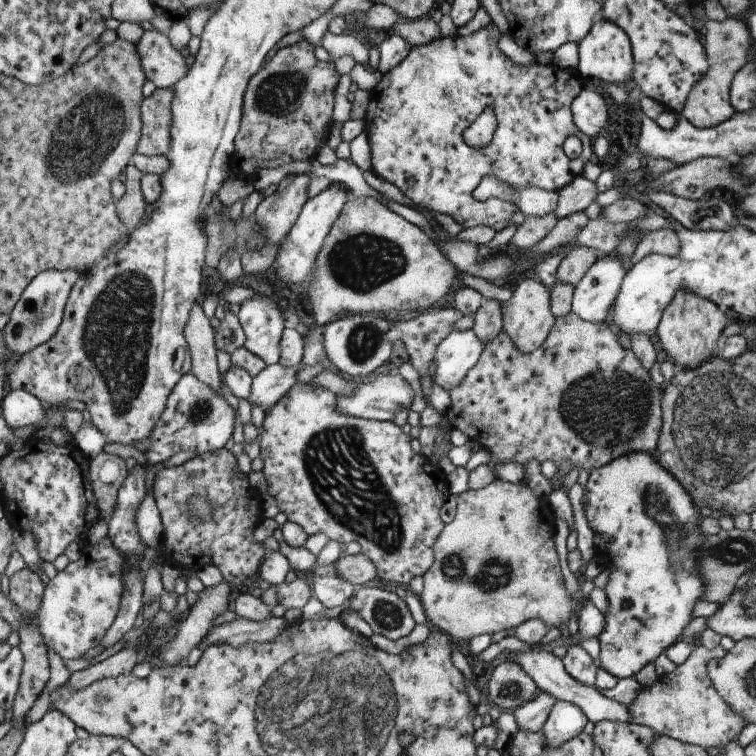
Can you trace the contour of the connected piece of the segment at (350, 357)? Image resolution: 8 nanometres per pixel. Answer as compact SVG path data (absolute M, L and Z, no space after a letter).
M351 314L341 320L331 322L329 326L323 328L323 346L325 346L325 358L335 366L335 372L339 372L343 378L353 378L353 376L367 376L375 372L379 366L385 366L395 348L387 334L391 332L391 320L381 318L379 314Z

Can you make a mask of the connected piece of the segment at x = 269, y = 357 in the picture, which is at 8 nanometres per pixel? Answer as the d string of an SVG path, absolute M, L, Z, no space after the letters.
M257 294L243 302L237 316L247 336L245 348L263 358L269 366L281 364L281 338L289 328L289 316L283 314L279 304Z

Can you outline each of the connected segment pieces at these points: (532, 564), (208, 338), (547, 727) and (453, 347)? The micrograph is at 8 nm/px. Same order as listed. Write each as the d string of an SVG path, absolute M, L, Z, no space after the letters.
M493 480L489 486L481 488L481 490L465 490L457 496L457 510L455 510L455 518L445 524L445 534L441 532L441 538L437 538L437 548L433 546L433 554L435 554L435 562L433 566L429 566L429 570L425 570L425 574L421 576L423 578L423 590L419 594L419 604L423 608L423 616L427 618L427 624L435 630L441 630L445 632L447 636L455 638L457 642L469 642L473 636L481 636L481 634L497 634L497 632L503 632L503 630L511 630L515 628L517 624L525 622L525 620L541 620L549 630L551 628L557 628L557 630L565 630L565 626L569 624L569 618L571 616L577 616L579 620L579 610L583 606L585 600L589 598L583 598L583 594L579 594L581 590L577 590L577 594L567 594L565 590L565 580L561 576L561 566L559 566L559 558L557 558L557 552L555 552L555 544L553 544L553 534L555 534L555 518L549 516L549 512L545 510L545 500L547 498L537 498L527 486L523 484L509 484L509 482L503 482L503 480Z
M197 302L197 306L193 306L193 314L185 328L185 338L193 358L193 374L221 394L221 372L217 366L219 348L215 336L217 332L213 330L211 320L205 316L203 304Z
M555 702L549 710L547 720L543 722L541 734L549 748L557 748L581 734L585 724L587 720L577 706L569 702Z
M471 328L447 334L433 352L431 362L435 364L435 376L429 380L429 386L435 384L445 392L459 386L465 374L477 364L481 350L485 350L485 346L481 346Z

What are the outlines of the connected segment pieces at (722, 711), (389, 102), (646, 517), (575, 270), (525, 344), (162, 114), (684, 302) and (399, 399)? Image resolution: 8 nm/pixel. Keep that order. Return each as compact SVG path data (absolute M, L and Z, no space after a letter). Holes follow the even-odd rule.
M697 646L691 650L687 660L677 666L671 674L659 676L653 686L645 686L639 690L637 698L627 706L629 710L629 724L631 726L643 726L655 736L665 736L679 740L683 744L699 746L703 750L707 748L717 748L723 746L731 740L737 740L739 732L747 728L747 722L735 714L715 692L715 688L709 682L707 676L707 664L711 660L723 658L727 652L721 646L715 646L711 650Z
M489 24L465 38L437 38L425 46L411 48L409 54L397 64L397 68L385 74L373 88L365 116L373 174L397 186L403 196L427 212L449 216L463 230L489 226L497 232L509 228L509 216L517 212L509 200L475 200L473 190L479 186L485 174L493 174L499 182L509 184L511 188L535 186L547 192L559 192L563 186L571 184L575 176L581 174L583 166L593 154L593 140L579 132L571 118L571 102L583 88L579 74L575 70L561 70L555 64L541 66L535 62L529 66L515 66L507 56L499 52L497 40L499 30L495 24ZM483 108L493 110L497 124L489 144L483 148L473 148L465 144L463 132L473 124ZM569 136L575 136L581 142L581 154L575 160L569 160L563 154L563 142Z
M631 452L615 458L613 462L591 468L589 478L583 492L585 504L583 514L589 530L593 530L601 542L605 544L605 554L597 554L603 562L603 570L609 570L609 580L605 584L607 596L607 612L605 612L605 628L599 634L599 668L611 674L615 680L635 678L635 674L649 662L655 662L659 654L665 654L665 648L673 646L675 640L683 638L683 628L693 620L693 606L703 600L703 584L699 574L689 572L693 564L693 542L705 538L699 532L701 516L699 508L693 506L687 492L681 484L665 472L651 454Z
M571 248L571 252L561 260L557 272L555 272L555 284L559 282L565 282L565 284L571 284L573 288L579 284L581 276L595 264L595 258L597 258L597 250L593 248Z
M527 274L511 286L511 298L507 302L499 304L501 328L521 354L529 354L529 352L537 350L545 342L545 338L555 322L553 314L549 312L549 294L551 294L549 288L545 288L539 280L535 280L531 274Z
M155 90L143 104L143 138L139 146L141 156L167 156L171 150L171 124L173 124L173 98L175 90Z
M677 290L673 300L663 310L659 324L657 324L657 338L661 342L667 360L671 360L679 370L681 368L695 368L701 362L717 358L717 340L727 326L725 314L717 310L717 306L705 298L699 298L691 292Z
M389 374L389 376L379 376L373 378L371 382L361 382L355 396L337 396L337 410L345 416L353 418L365 418L365 420L379 420L379 422L391 422L397 412L413 408L413 390L411 386L399 376L399 374Z

